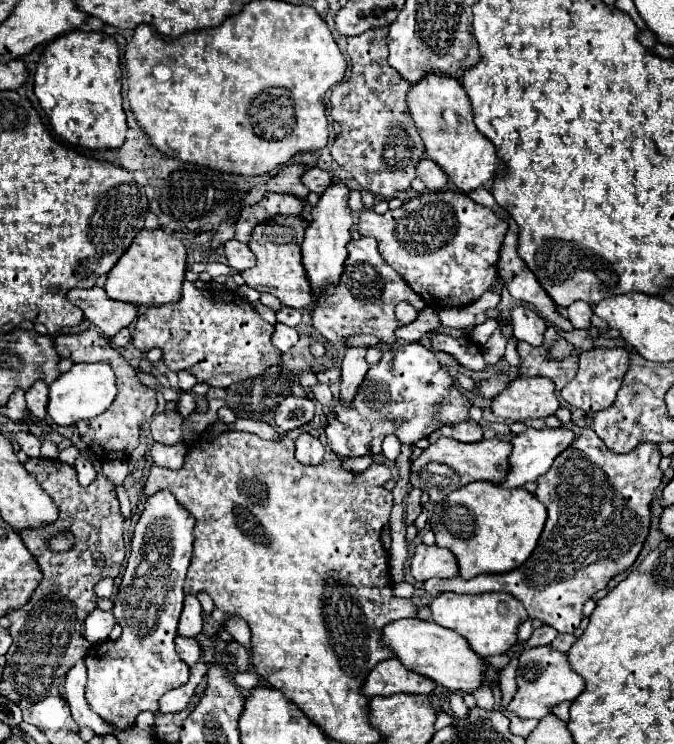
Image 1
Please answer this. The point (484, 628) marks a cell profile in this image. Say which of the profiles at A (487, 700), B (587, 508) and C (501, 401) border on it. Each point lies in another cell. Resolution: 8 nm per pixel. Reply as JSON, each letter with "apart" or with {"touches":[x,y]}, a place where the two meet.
{"A":"apart","B":{"touches":[484,593]},"C":"apart"}

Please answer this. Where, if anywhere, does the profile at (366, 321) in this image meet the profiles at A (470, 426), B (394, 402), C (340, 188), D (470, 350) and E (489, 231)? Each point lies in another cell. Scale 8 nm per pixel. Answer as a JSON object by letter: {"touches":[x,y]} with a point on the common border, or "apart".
{"A":"apart","B":{"touches":[390,346]},"C":{"touches":[342,271]},"D":"apart","E":{"touches":[394,269]}}

